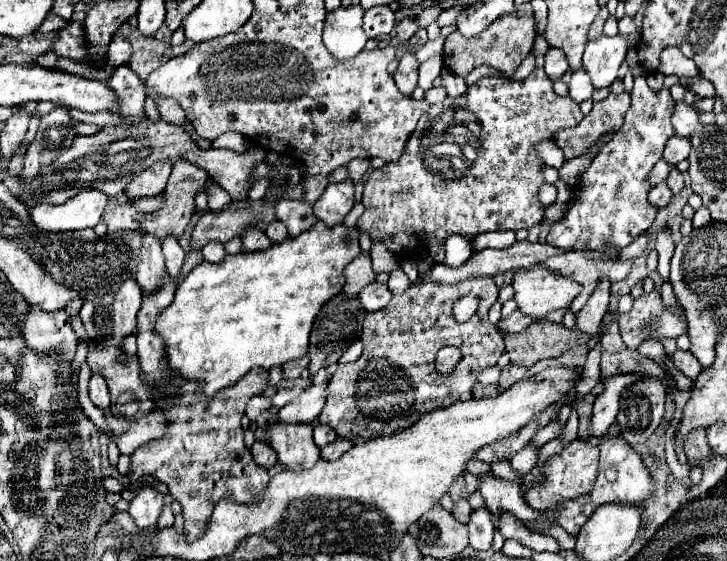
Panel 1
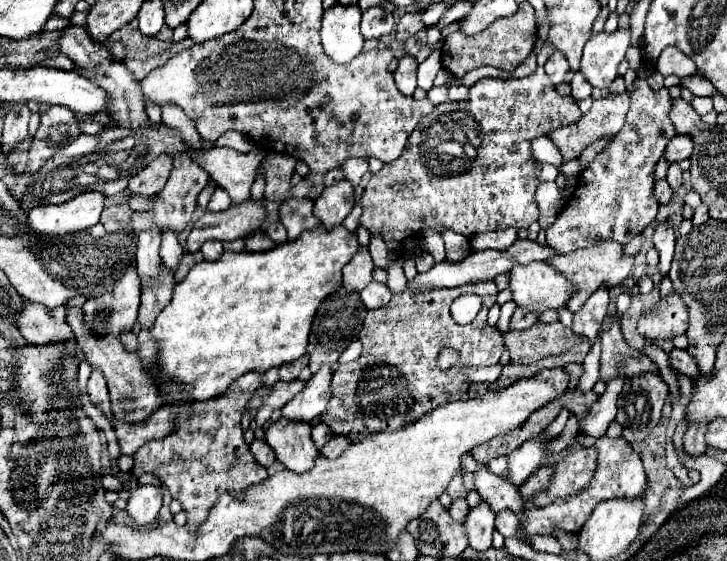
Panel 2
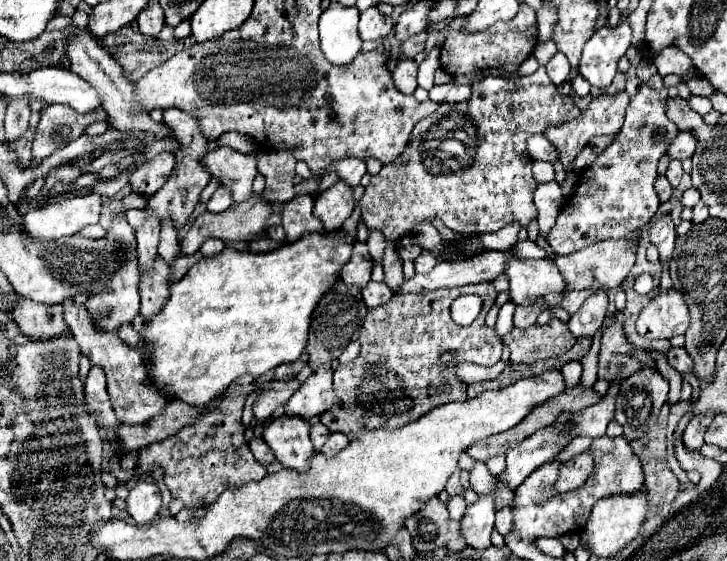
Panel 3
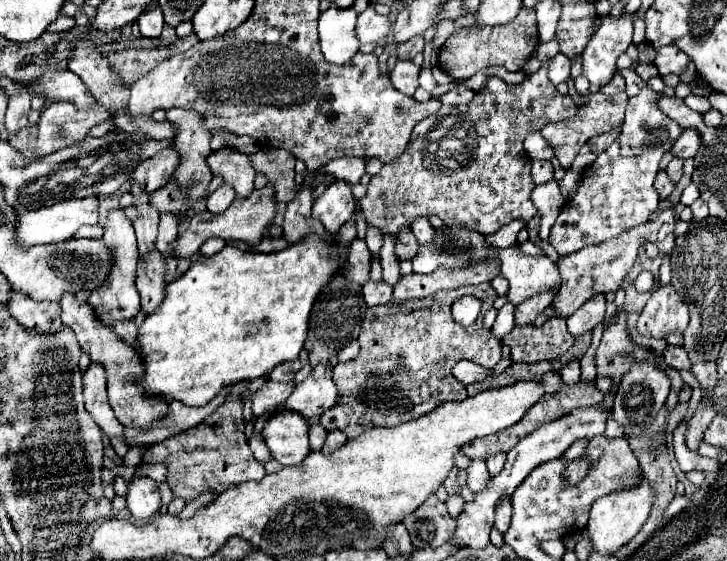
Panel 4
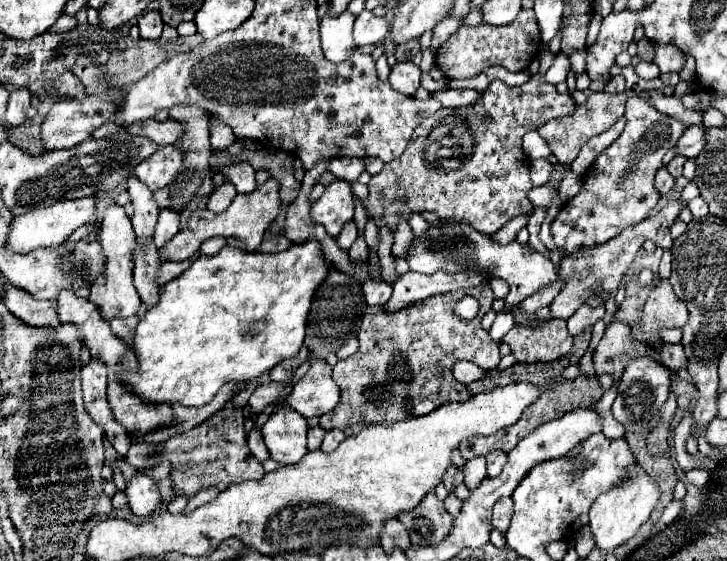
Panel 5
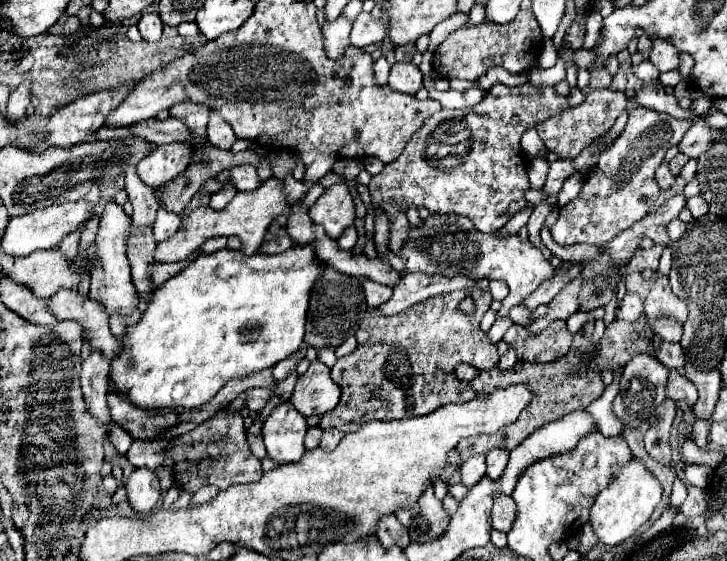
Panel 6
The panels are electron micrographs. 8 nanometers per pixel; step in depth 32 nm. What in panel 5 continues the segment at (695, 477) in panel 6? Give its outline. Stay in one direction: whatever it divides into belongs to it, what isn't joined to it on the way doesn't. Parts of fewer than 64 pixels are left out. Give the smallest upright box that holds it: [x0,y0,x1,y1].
[686,468,710,486]

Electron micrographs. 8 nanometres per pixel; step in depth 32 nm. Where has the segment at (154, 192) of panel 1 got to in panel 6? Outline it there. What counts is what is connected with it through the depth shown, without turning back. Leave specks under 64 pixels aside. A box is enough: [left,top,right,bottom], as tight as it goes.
[138,142,192,188]

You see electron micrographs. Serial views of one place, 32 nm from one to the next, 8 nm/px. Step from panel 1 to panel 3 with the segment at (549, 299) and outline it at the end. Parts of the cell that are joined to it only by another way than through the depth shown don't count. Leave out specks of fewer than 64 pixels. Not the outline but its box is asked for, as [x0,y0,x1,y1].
[504,250,566,308]

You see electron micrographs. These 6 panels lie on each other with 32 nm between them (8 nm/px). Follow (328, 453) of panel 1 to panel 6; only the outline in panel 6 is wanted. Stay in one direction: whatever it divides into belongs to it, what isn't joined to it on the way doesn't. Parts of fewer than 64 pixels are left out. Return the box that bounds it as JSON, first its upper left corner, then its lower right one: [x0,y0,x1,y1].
[320,428,344,450]

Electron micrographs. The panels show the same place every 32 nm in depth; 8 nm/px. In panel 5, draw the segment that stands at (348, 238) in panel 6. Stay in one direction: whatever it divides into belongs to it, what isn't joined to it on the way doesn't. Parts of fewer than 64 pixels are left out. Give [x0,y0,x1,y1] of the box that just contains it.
[336,222,358,250]

